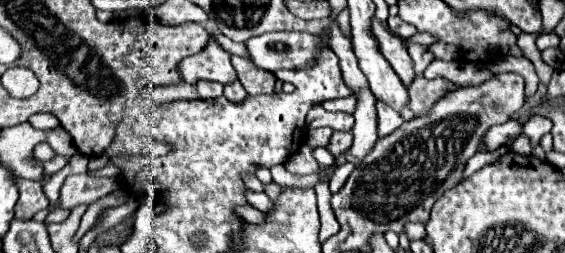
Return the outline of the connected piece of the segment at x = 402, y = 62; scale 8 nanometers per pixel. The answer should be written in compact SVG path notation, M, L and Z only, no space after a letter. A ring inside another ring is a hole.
M378 18L372 20L372 30L374 30L374 36L380 44L380 52L384 54L384 58L390 62L390 66L394 68L394 72L398 74L402 84L410 86L412 80L416 78L416 74L414 74L414 68L412 68L412 58L408 56L406 44L402 42L402 38L392 34L388 24L380 22Z

